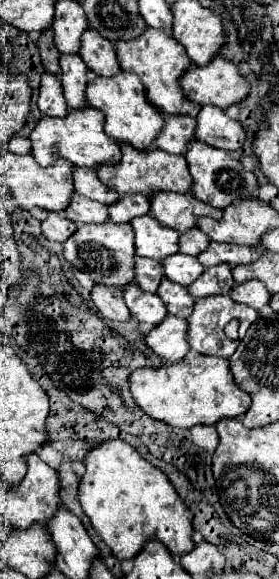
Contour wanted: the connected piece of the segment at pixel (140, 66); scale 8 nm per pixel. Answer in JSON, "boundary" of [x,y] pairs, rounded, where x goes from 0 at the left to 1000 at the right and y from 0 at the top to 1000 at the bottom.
{"boundary":[[[534,47],[534,50],[520,50],[520,57],[505,64],[477,67],[477,71],[427,71],[419,74],[419,98],[427,98],[427,109],[448,123],[498,130],[505,143],[520,147],[527,171],[577,195],[706,202],[713,181],[685,178],[663,168],[656,154],[642,150],[642,133],[685,116],[685,102],[670,98],[670,92],[656,92],[656,78],[642,78],[642,71],[627,71],[613,64],[613,57]]]}

